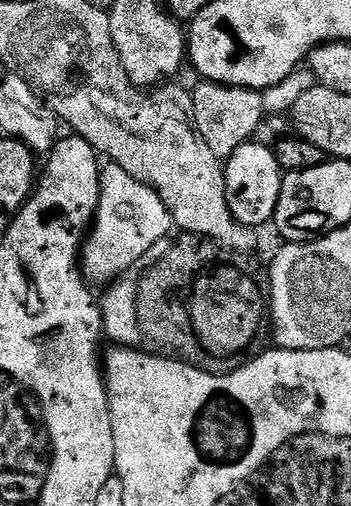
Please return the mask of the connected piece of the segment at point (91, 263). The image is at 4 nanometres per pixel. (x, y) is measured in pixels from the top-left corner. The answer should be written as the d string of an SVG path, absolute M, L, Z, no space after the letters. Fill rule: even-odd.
M108 164L101 173L99 210L95 212L95 220L81 246L81 272L84 278L95 287L110 285L125 271L129 271L129 267L133 267L133 263L137 263L137 259L141 259L141 255L145 255L145 251L153 247L153 243L164 240L168 236L167 232L172 232L172 229L173 222L169 211L157 193L121 167Z

